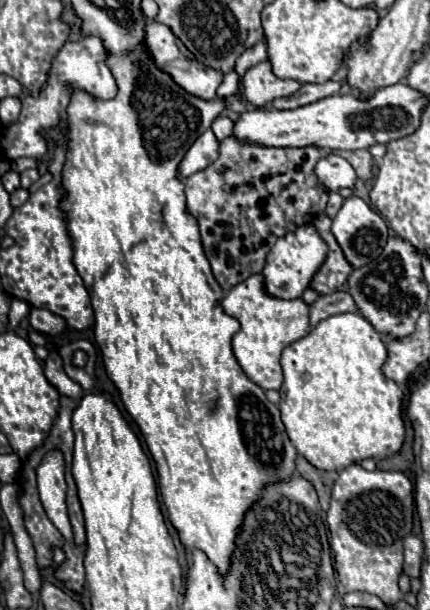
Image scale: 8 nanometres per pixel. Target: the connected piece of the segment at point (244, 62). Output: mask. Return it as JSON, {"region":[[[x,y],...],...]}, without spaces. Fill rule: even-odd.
{"region":[[[263,41],[257,43],[257,45],[251,47],[251,49],[245,49],[245,53],[239,57],[239,61],[237,61],[237,65],[235,65],[235,71],[237,71],[237,75],[239,75],[239,93],[241,93],[241,95],[243,95],[241,77],[245,75],[247,69],[255,67],[257,63],[261,63],[261,61],[265,61],[265,59],[267,59],[267,47],[265,47]]]}

